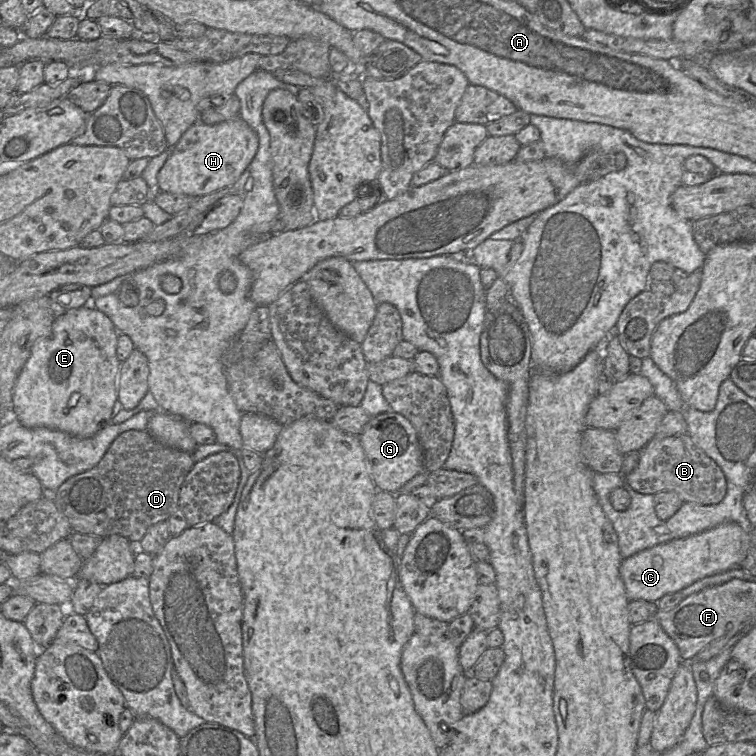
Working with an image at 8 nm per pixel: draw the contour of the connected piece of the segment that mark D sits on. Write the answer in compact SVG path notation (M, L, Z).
M128 430L112 442L94 468L67 479L56 491L54 503L66 516L73 532L101 538L120 535L133 543L137 552L138 543L148 529L167 520L179 507L181 486L194 464L193 453L165 446L146 430Z

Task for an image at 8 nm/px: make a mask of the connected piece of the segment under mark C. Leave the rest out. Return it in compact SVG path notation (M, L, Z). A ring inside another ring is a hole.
M726 522L685 538L671 540L624 558L620 565L627 597L657 602L665 595L679 592L694 582L734 567L740 567L752 543L752 528Z

